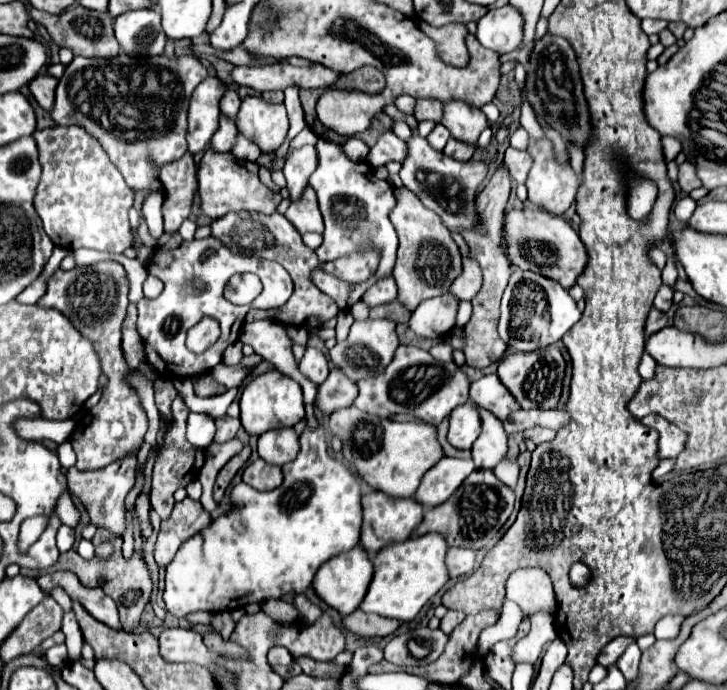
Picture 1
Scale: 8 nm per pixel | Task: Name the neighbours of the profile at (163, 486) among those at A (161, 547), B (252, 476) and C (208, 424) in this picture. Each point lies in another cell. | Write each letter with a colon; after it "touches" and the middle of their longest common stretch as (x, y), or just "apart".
A: touches (171, 512)
B: apart
C: touches (186, 437)

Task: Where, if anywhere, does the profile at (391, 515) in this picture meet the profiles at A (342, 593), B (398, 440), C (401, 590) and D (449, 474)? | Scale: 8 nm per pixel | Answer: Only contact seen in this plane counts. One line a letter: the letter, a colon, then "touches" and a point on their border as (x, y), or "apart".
A: touches (364, 550)
B: touches (390, 495)
C: touches (391, 544)
D: touches (419, 502)

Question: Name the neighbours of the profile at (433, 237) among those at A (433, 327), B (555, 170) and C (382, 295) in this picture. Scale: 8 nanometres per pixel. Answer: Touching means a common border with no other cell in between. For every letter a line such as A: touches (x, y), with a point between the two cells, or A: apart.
A: touches (429, 298)
B: apart
C: touches (396, 286)

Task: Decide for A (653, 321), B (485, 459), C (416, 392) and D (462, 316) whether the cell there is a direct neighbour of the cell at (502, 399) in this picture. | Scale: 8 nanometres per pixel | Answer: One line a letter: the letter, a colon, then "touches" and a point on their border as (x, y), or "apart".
A: apart
B: touches (490, 412)
C: touches (468, 392)
D: apart

